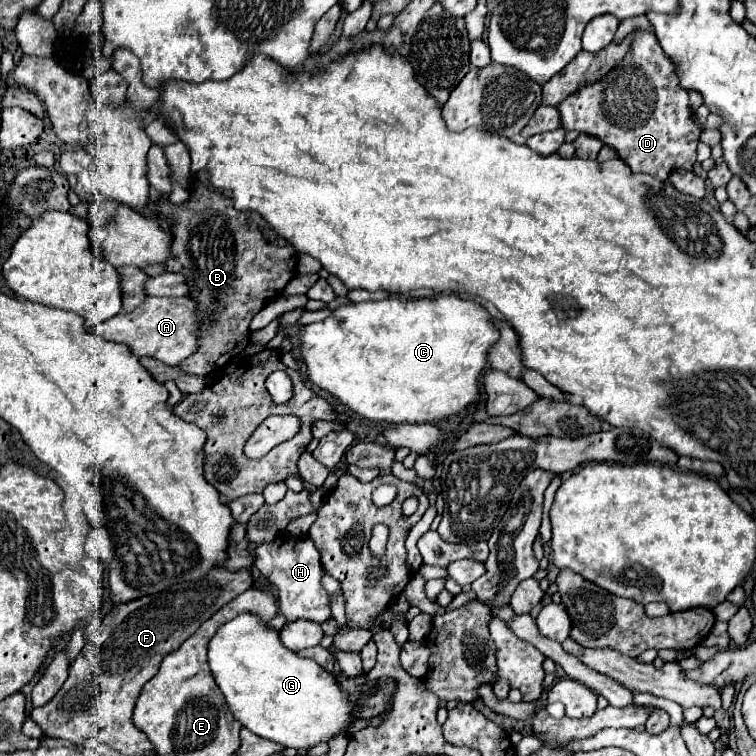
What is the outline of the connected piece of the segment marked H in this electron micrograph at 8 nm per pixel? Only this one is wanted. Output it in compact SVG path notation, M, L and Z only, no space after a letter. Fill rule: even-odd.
M295 539L291 541L291 545L281 545L281 543L283 541L279 541L279 545L275 543L259 545L255 549L255 567L281 593L279 611L285 615L287 621L297 621L297 619L309 619L315 623L327 621L331 617L331 607L327 591L321 585L323 569L319 561L319 551L315 549L311 539Z

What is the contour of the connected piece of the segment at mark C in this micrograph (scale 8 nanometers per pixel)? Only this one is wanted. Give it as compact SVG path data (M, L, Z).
M443 294L434 298L418 298L418 299L381 299L381 301L365 301L365 303L347 303L347 305L339 305L327 319L305 325L299 333L301 345L301 359L307 367L307 377L311 383L315 383L317 387L329 391L333 397L337 397L343 405L347 405L351 411L359 413L361 417L367 419L375 419L375 421L387 421L387 423L433 423L433 421L441 421L447 417L453 417L461 411L465 411L469 405L479 401L479 377L485 369L487 363L487 351L489 347L495 343L495 337L499 337L497 329L491 325L489 321L489 313L473 303L473 301L465 301L459 299L455 295Z

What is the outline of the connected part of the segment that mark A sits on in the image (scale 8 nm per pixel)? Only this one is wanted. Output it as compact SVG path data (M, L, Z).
M147 297L133 313L119 313L115 317L111 317L109 321L97 325L91 329L91 333L107 339L107 341L115 341L115 343L123 343L127 345L133 355L137 357L155 357L157 361L163 361L167 365L179 365L179 361L187 359L191 353L195 353L197 349L197 337L195 333L199 331L199 317L195 313L195 301L189 297Z

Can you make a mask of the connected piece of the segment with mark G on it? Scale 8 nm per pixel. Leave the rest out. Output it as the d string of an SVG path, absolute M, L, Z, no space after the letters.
M241 613L239 617L219 627L219 631L209 641L209 667L227 699L233 717L263 739L281 743L285 747L305 749L315 747L321 741L329 741L339 733L347 733L347 725L353 721L353 705L337 685L333 673L325 671L315 661L303 659L295 651L289 651L281 643L279 631L271 629L253 613Z

